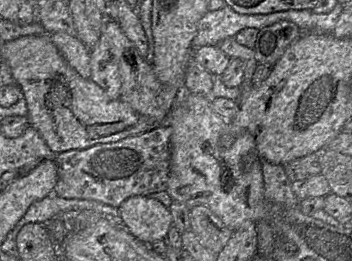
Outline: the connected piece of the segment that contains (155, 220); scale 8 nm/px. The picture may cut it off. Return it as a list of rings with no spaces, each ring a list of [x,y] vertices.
[[[151,197],[129,198],[120,206],[119,214],[125,228],[147,245],[165,240],[172,227],[169,209]]]

